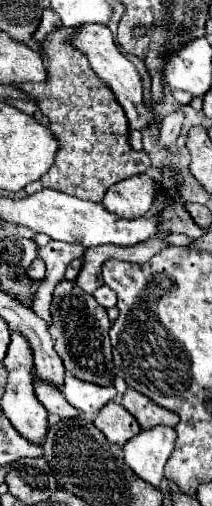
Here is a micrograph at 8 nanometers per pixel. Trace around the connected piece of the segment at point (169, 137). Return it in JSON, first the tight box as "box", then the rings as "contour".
{"box":[160,110,184,146],"contour":[[[182,110],[170,112],[170,114],[162,120],[162,126],[160,126],[160,146],[170,146],[170,144],[174,144],[176,138],[180,136],[182,124],[184,124],[184,112],[182,112]]]}

